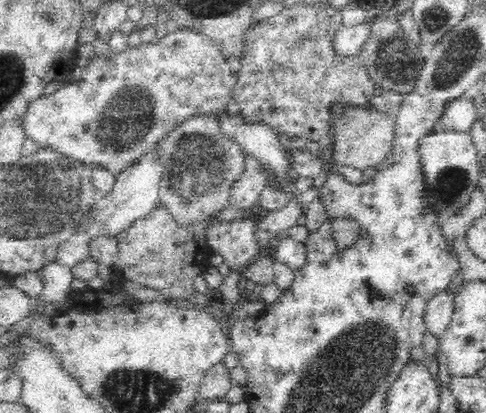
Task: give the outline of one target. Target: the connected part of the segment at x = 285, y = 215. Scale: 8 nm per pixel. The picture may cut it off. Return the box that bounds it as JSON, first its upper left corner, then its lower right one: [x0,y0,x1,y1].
[256,199,303,247]

